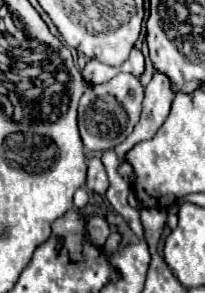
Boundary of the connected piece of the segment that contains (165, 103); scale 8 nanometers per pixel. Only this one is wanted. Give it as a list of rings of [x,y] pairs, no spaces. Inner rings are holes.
[[[155,73],[151,83],[145,87],[145,99],[143,99],[143,111],[141,111],[141,119],[137,123],[137,127],[133,129],[133,133],[115,147],[115,153],[119,157],[119,167],[117,173],[129,183],[133,185],[133,167],[131,163],[125,159],[125,155],[141,141],[151,139],[157,129],[163,125],[163,121],[169,115],[169,107],[173,101],[175,93],[171,89],[171,79],[165,73]]]

